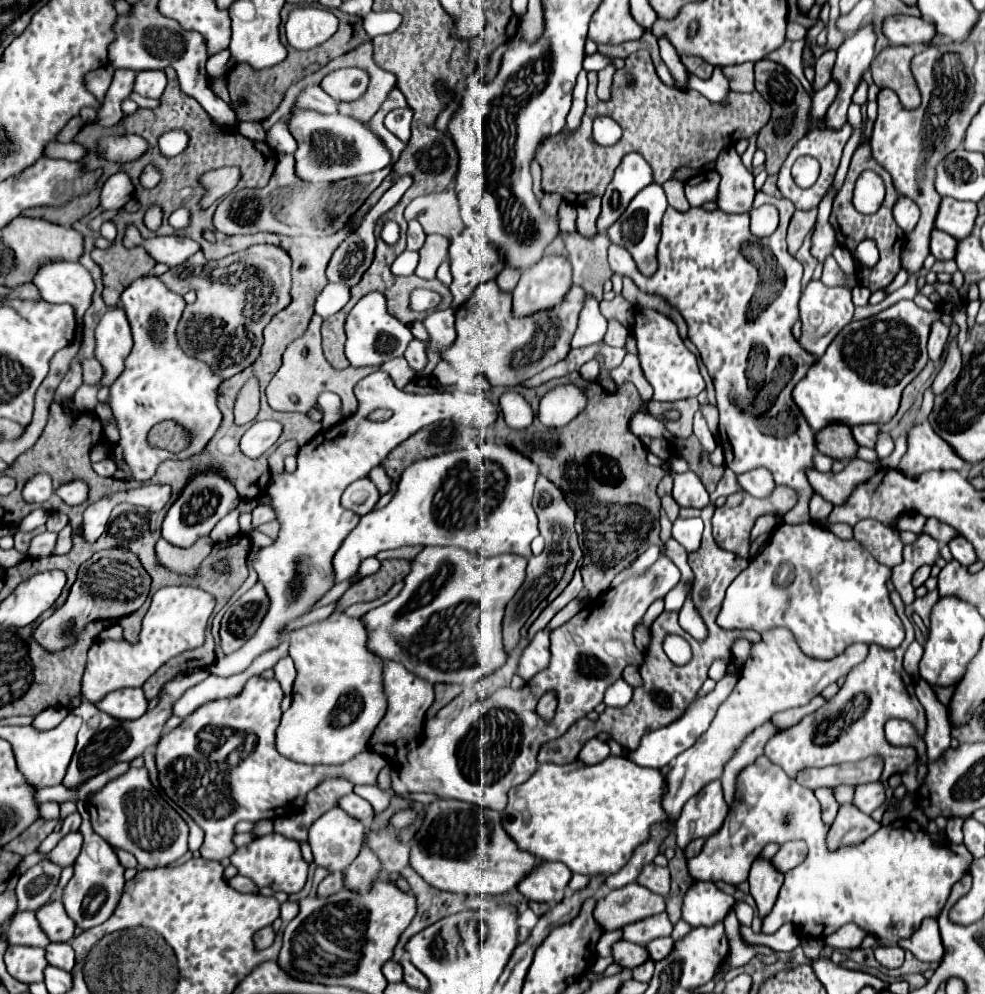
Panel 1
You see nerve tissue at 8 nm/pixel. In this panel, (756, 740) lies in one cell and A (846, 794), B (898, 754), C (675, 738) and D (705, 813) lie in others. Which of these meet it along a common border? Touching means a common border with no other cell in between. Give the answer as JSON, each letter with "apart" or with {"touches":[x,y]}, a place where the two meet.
{"A":"apart","B":{"touches":[767,740]},"C":"apart","D":{"touches":[723,793]}}

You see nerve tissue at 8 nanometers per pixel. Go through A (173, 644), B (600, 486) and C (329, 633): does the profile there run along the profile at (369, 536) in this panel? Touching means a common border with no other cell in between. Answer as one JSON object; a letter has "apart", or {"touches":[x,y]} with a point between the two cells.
{"A":"apart","B":{"touches":[523,455]},"C":"apart"}

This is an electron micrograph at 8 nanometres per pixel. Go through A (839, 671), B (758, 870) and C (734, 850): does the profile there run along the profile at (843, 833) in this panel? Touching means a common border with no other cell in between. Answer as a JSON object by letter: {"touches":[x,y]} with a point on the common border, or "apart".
{"A":"apart","B":"apart","C":{"touches":[846,844]}}

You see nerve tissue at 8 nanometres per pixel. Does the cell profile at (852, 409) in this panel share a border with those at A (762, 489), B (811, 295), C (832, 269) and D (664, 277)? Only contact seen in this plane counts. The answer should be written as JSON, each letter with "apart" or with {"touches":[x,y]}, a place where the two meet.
{"A":"apart","B":{"touches":[834,338]},"C":"apart","D":{"touches":[795,400]}}

